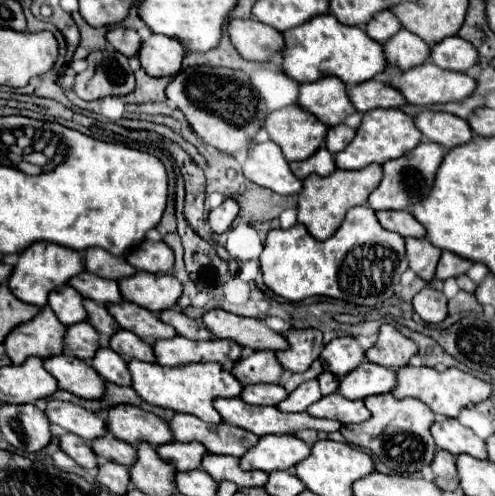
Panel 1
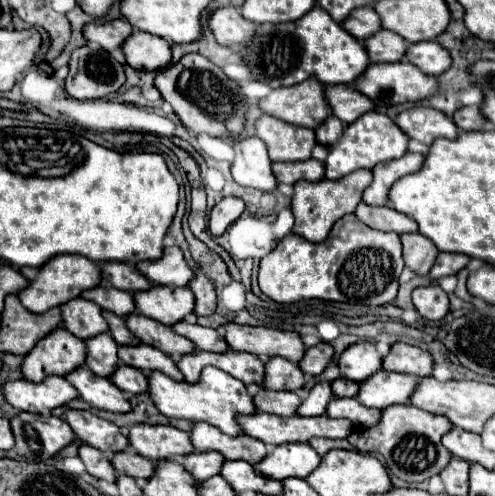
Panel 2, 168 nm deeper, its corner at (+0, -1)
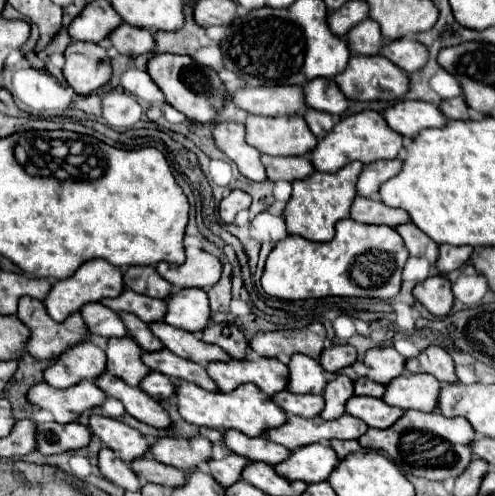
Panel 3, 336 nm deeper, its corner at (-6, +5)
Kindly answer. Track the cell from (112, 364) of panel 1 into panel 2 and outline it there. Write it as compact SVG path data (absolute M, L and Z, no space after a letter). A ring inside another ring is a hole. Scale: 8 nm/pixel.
M120 364L116 366L116 370L112 372L110 380L124 392L130 392L130 394L140 394L140 392L146 392L146 374L138 368L132 368L132 366L126 366L126 364Z

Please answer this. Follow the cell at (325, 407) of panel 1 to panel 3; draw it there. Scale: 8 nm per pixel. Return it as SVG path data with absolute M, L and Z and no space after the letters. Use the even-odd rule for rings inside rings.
M356 396L346 404L346 412L364 420L370 428L390 428L404 410L388 406L384 400L370 398L370 396Z

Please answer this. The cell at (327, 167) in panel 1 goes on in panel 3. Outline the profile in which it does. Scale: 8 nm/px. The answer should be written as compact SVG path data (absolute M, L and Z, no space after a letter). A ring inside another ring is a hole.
M262 154L262 164L266 168L268 180L298 180L306 178L314 172L314 166L310 166L310 160L304 156L268 156Z

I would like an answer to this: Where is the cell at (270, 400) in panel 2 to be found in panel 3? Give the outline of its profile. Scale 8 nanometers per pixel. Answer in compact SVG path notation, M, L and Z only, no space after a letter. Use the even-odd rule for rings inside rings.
M282 390L272 400L286 414L294 414L294 416L302 416L302 418L314 418L324 408L324 398L316 396L316 394L294 394L294 392Z

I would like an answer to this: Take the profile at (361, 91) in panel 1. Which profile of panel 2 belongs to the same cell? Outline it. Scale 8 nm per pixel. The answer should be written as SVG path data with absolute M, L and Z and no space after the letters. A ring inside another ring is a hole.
M338 84L338 86L326 86L326 100L332 106L334 116L340 120L352 124L358 116L362 116L368 110L374 110L374 102L358 92L350 84Z

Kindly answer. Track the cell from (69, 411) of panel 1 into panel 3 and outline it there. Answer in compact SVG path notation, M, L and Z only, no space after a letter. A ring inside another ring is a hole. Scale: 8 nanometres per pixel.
M90 416L90 430L104 442L106 448L114 450L126 464L142 458L150 450L150 442L134 428L120 420Z

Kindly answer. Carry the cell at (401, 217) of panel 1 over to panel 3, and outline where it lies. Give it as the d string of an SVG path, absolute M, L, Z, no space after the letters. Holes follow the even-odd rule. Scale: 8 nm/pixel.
M356 196L352 202L352 218L360 224L386 224L386 226L398 226L402 222L410 222L402 210L390 210L388 206L382 206L382 202L374 198Z

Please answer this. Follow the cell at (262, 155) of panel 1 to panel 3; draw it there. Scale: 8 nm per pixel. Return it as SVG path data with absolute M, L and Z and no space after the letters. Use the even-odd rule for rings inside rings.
M216 122L212 128L212 138L218 150L222 150L238 170L252 182L264 182L266 170L260 162L260 152L254 150L244 140L244 126L238 122Z

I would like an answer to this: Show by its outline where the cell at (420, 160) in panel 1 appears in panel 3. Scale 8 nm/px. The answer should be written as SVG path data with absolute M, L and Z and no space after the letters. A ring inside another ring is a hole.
M376 160L372 164L366 164L362 174L358 176L358 184L356 184L358 194L366 198L376 198L378 186L390 180L394 174L398 174L400 166L402 166L400 160Z

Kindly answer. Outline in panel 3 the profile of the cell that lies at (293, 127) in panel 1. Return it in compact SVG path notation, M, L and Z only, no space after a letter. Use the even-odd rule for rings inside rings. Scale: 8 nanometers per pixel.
M300 114L276 118L248 116L244 128L246 142L270 156L304 156L318 144Z

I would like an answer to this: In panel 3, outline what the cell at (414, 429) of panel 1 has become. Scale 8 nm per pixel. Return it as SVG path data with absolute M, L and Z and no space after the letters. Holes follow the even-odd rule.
M408 410L394 426L386 430L370 428L362 438L358 438L358 442L362 448L384 450L402 472L428 480L446 480L458 478L472 462L474 452L470 450L470 444L474 438L476 432L466 418L446 418L438 412L422 414L418 410Z

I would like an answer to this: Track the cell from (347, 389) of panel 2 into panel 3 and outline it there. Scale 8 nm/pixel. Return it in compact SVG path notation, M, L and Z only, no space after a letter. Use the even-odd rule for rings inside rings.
M360 378L360 380L354 382L354 392L356 392L358 396L374 396L374 398L382 398L384 392L386 392L386 388L384 388L382 384L370 380L370 378Z

